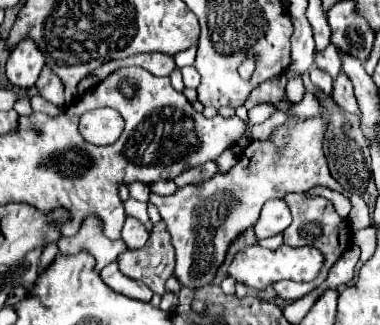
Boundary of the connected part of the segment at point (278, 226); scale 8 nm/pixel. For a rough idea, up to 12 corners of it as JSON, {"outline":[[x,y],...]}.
{"outline":[[284,199],[268,201],[254,225],[258,239],[272,237],[290,225]]}

